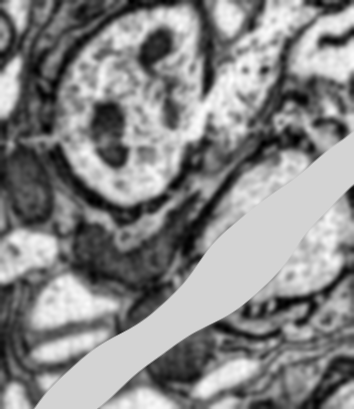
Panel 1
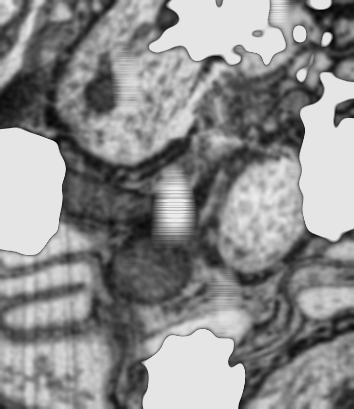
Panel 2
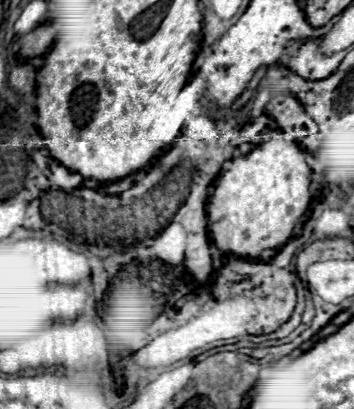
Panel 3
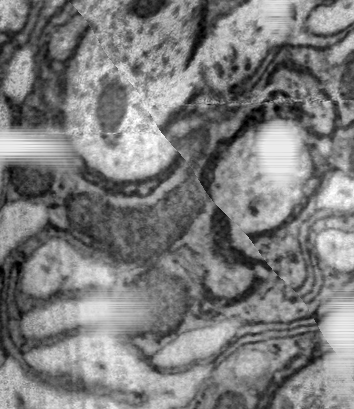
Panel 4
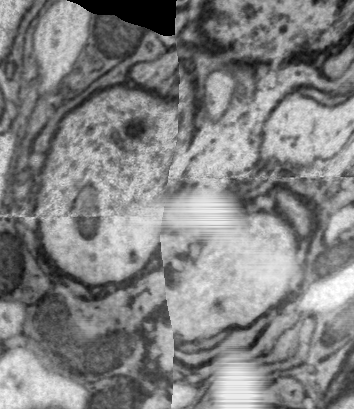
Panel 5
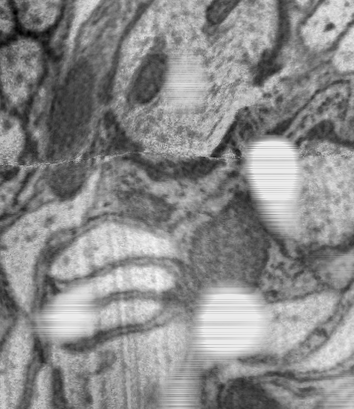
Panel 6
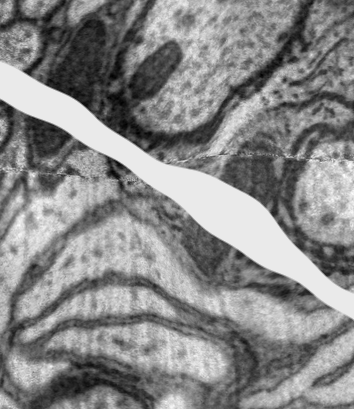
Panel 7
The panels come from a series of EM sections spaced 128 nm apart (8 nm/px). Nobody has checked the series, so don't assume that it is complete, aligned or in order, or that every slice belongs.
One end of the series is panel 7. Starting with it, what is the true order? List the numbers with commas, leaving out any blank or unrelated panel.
7, 6, 2, 3, 4, 1, 5

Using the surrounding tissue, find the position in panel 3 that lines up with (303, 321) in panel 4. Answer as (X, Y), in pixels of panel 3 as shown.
(272, 329)

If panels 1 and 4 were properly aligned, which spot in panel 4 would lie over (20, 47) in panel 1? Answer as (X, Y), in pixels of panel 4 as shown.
(31, 34)

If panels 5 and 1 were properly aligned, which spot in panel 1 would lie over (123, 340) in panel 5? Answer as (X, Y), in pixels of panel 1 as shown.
(154, 264)

